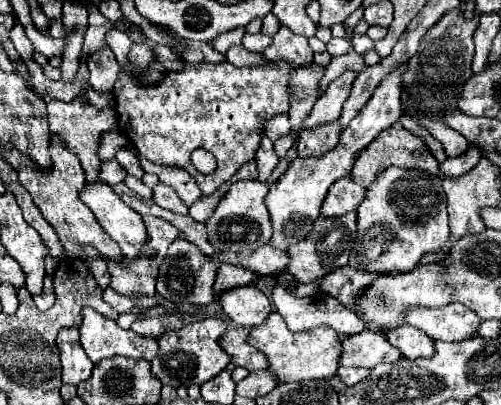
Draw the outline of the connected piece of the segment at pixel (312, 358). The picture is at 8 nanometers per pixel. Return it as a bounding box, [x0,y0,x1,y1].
[247,312,341,382]

